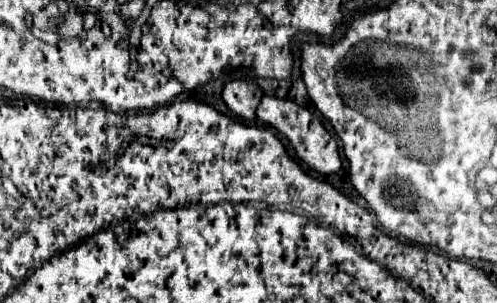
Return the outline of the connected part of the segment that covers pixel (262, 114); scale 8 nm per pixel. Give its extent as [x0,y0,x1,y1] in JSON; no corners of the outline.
[256,95,340,175]

